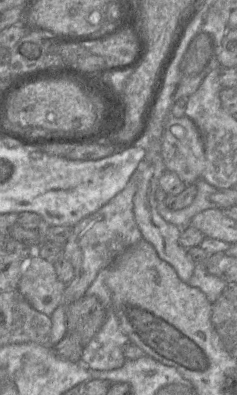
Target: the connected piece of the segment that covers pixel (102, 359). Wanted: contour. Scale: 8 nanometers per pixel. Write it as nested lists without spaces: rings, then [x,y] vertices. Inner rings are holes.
[[[106,309],[106,317],[102,327],[91,341],[83,347],[81,363],[93,370],[109,371],[120,368],[126,361],[123,349],[128,342],[131,341],[122,331],[116,314],[112,309]]]

